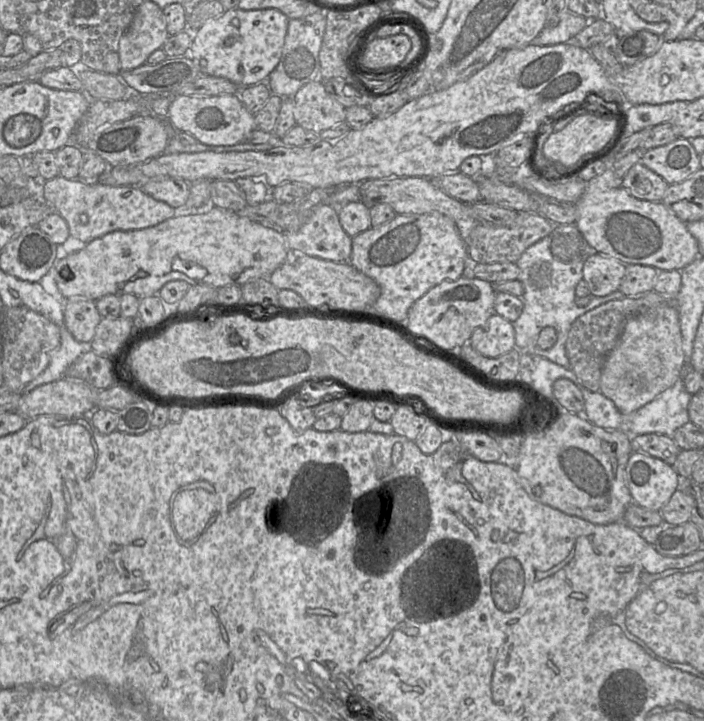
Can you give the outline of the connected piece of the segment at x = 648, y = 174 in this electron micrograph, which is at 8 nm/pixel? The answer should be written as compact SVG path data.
M638 162L623 177L621 186L637 199L660 202L668 185L661 176Z

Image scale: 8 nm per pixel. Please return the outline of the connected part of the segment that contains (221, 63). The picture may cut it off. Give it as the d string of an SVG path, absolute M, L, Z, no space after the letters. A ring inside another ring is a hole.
M237 7L226 10L222 15L207 20L194 34L194 41L191 45L193 62L202 75L228 79L239 90L258 84L267 79L280 62L289 20L285 14L274 8L241 10Z

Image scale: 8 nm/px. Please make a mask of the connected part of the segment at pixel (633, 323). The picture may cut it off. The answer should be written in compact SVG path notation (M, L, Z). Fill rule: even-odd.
M656 306L632 316L602 368L600 392L612 400L622 414L630 414L651 402L683 377L679 313L676 307Z

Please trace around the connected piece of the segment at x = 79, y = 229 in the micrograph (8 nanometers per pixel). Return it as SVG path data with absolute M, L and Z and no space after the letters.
M60 175L44 182L43 199L50 211L57 212L66 221L72 245L87 244L113 231L152 227L175 216L175 208L148 195L140 186L110 186L99 182L84 182L80 179L68 180Z

